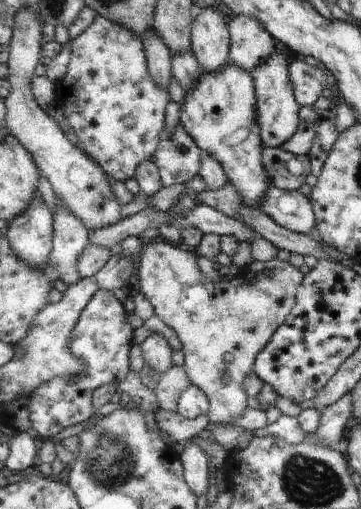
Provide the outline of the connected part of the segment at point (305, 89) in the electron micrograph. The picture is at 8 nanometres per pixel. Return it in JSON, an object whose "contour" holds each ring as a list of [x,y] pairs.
{"contour":[[[301,60],[291,63],[291,82],[300,105],[314,105],[324,89],[330,89],[333,77],[322,65],[308,65]]]}

